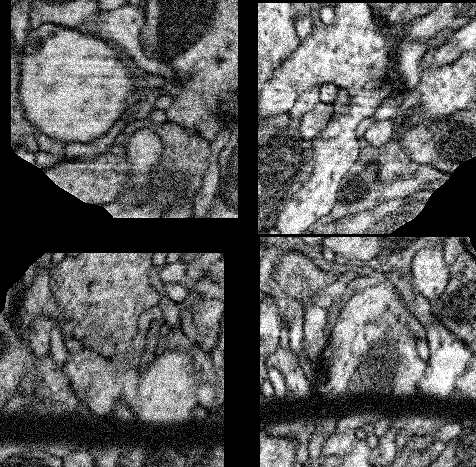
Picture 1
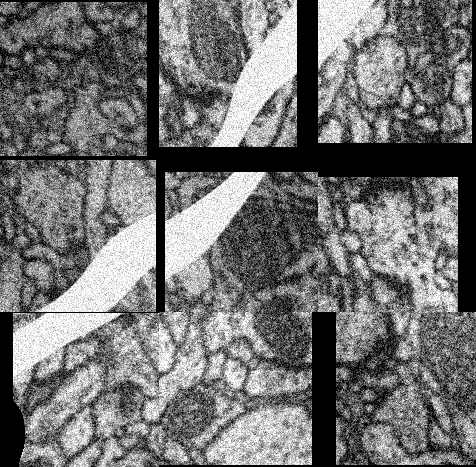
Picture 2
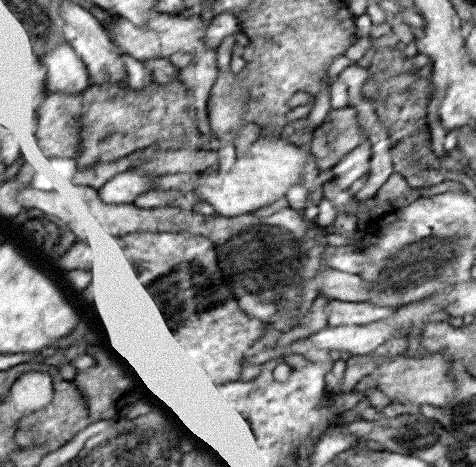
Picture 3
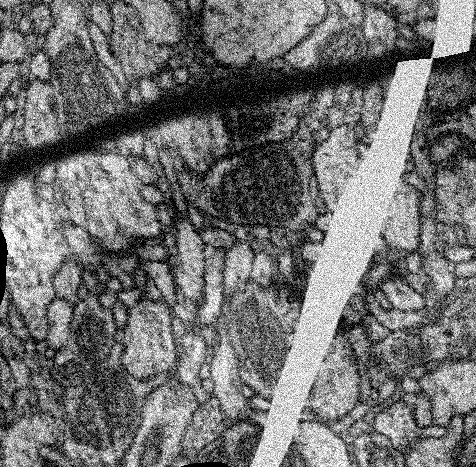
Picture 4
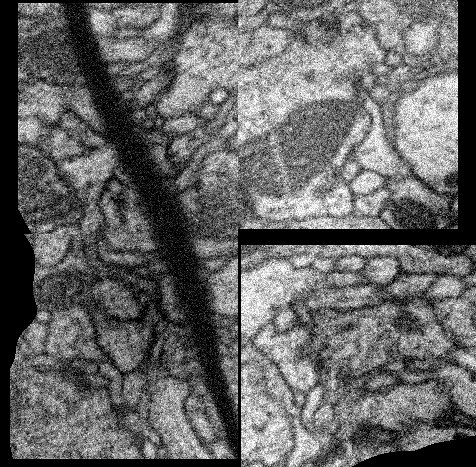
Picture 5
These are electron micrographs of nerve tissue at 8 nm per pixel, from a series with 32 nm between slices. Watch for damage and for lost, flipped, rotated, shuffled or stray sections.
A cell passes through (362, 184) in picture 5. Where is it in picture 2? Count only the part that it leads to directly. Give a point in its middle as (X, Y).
(235, 375)

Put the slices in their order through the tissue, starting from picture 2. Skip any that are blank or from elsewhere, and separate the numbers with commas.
2, 4, 3, 1, 5

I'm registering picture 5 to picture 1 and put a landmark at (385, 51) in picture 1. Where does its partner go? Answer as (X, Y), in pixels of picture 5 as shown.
(180, 44)

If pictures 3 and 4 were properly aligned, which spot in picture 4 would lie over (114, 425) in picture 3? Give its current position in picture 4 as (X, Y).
(122, 100)

